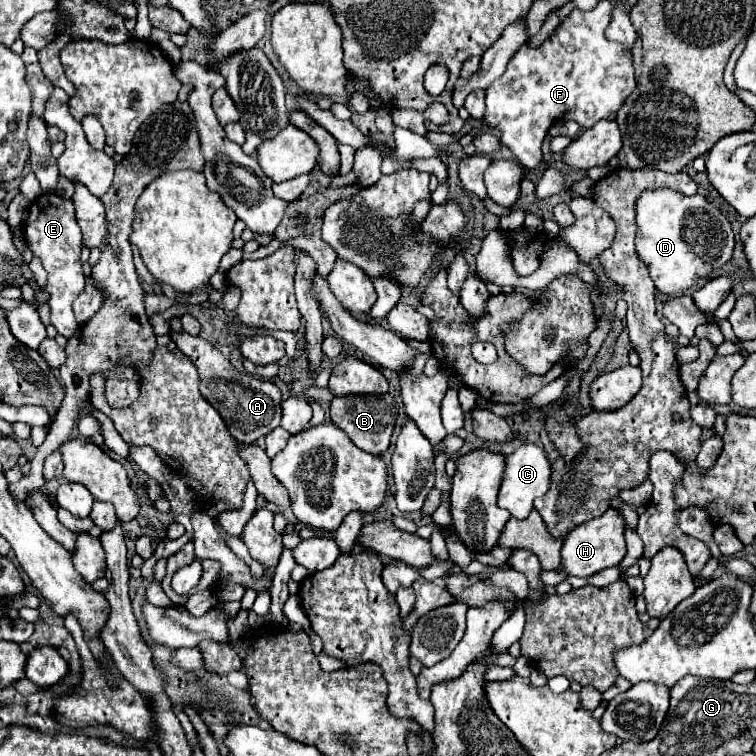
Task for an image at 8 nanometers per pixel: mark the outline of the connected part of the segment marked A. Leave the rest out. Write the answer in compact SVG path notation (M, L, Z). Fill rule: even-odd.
M178 331L172 333L172 341L176 343L178 351L182 351L186 357L190 357L190 361L194 361L200 375L200 395L206 397L206 401L210 401L210 405L220 413L230 435L240 445L252 445L258 437L264 437L280 425L282 393L272 381L240 373L212 343L202 337Z

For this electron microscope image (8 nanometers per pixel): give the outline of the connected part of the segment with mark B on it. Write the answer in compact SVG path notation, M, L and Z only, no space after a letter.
M388 393L370 395L370 397L362 397L362 395L334 397L330 403L332 423L338 425L350 437L350 441L354 441L356 447L360 447L362 451L372 453L372 455L382 455L388 449L396 417L398 417L398 405Z

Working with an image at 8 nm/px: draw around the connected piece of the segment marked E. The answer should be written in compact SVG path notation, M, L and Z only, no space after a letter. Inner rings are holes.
M56 193L40 195L32 201L28 221L24 227L26 241L36 257L40 257L44 269L48 271L48 287L50 293L50 309L52 309L52 325L60 335L70 339L78 323L72 313L72 301L82 293L84 289L84 273L82 273L82 261L80 261L80 249L82 249L82 233L78 229L78 223L74 221L74 205L70 199L60 197Z

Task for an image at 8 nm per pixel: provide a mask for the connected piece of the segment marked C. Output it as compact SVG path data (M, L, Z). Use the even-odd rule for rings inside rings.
M520 445L512 455L506 457L506 469L502 475L500 491L498 491L498 507L504 507L510 511L516 519L526 519L532 511L534 499L542 497L550 487L550 463L544 455L544 451L538 445Z

